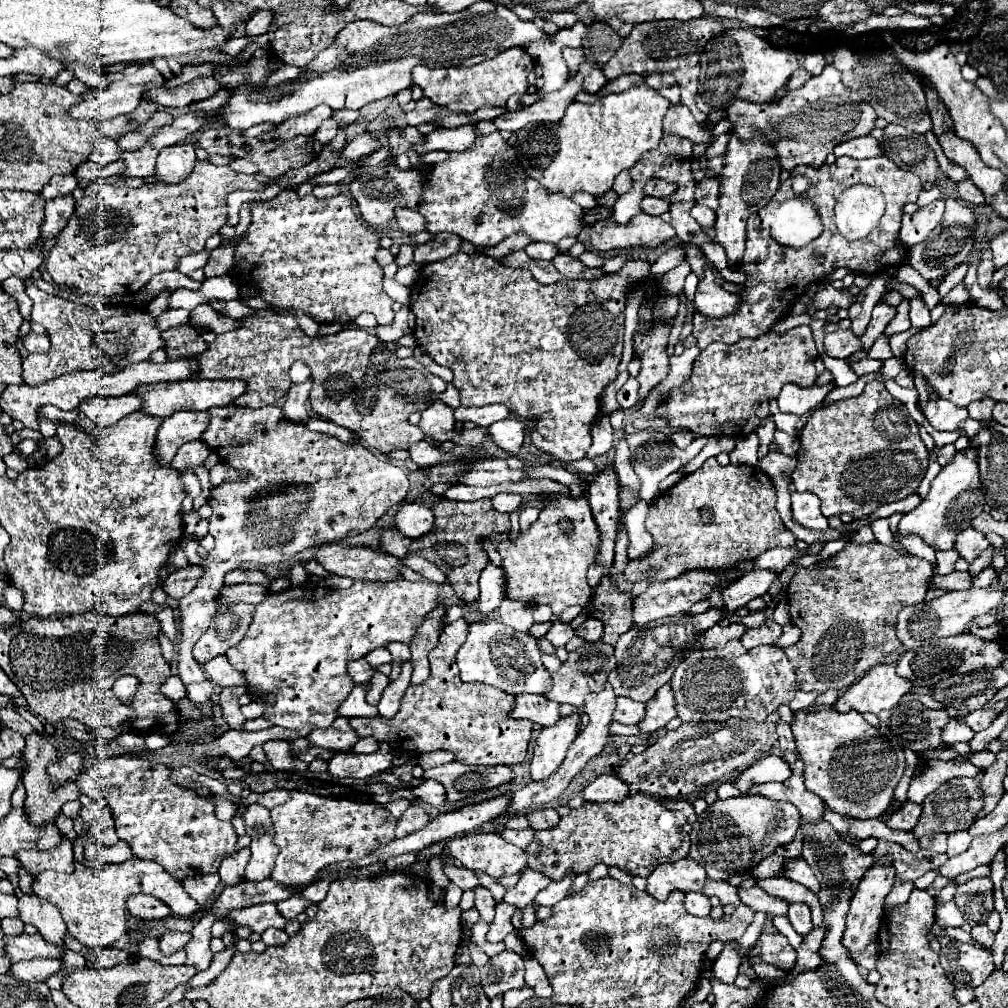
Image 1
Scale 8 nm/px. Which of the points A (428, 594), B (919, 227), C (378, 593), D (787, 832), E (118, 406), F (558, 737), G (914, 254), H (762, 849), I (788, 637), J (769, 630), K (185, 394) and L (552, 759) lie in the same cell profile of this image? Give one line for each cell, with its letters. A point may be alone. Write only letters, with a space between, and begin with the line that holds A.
A C
B
D H
E
F L
G
I
J
K

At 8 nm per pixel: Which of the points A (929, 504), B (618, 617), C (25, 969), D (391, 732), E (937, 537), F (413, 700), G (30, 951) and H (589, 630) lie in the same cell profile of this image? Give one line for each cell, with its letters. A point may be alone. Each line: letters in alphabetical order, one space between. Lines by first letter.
A E
B
C
D F
G
H

